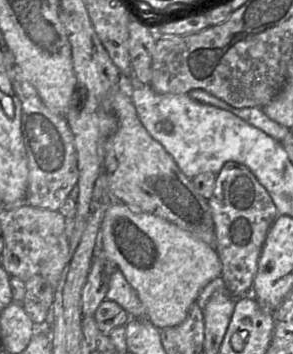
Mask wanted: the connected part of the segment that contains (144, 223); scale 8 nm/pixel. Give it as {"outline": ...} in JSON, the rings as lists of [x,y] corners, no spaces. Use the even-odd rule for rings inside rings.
{"outline":[[[113,202],[105,212],[100,237],[106,260],[115,263],[124,274],[145,309],[145,318],[159,330],[181,324],[201,290],[221,275],[221,263],[214,247],[163,218],[139,211],[122,202]]]}

